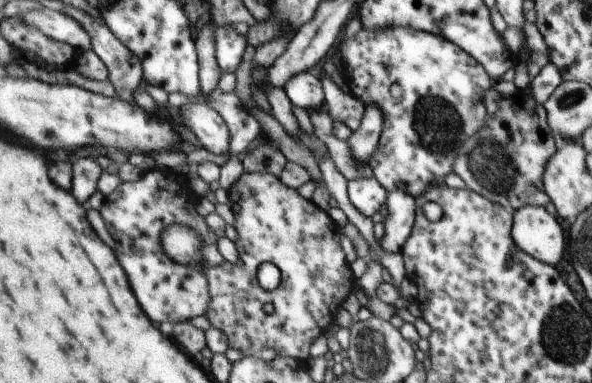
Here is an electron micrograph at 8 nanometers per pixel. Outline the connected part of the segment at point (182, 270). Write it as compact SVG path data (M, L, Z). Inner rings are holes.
M157 168L149 171L138 181L123 184L105 196L101 214L105 219L113 244L117 246L120 263L128 271L141 306L149 318L157 324L163 322L184 323L195 316L207 314L212 302L210 282L206 268L223 264L224 254L218 249L218 237L207 226L205 217L197 212L197 197L189 187L185 173L176 174ZM173 225L191 227L202 239L202 261L198 265L182 265L165 252L162 234Z

